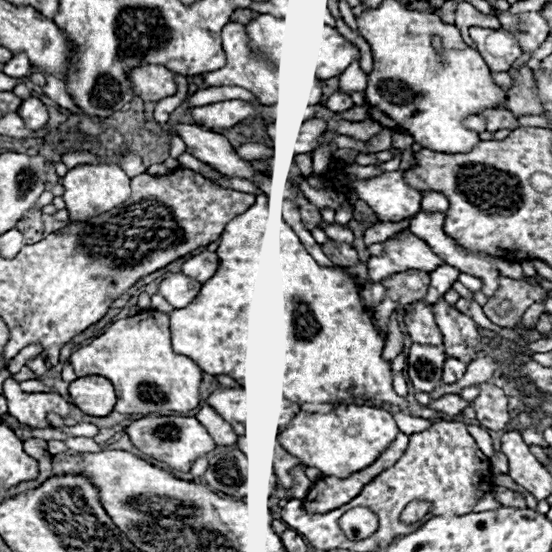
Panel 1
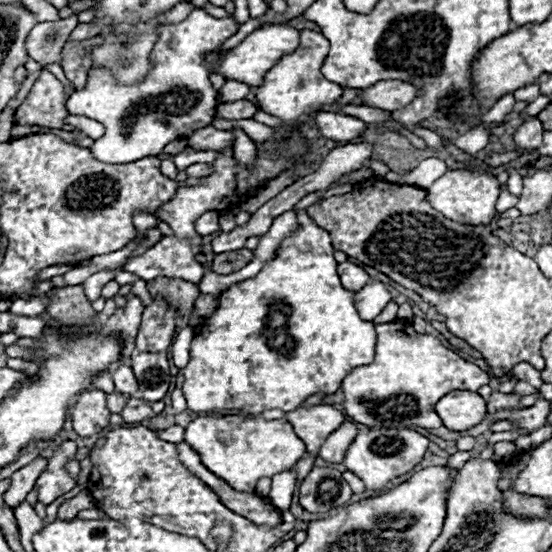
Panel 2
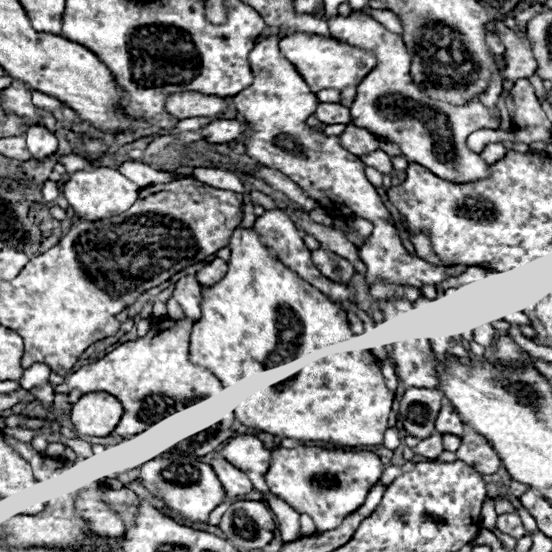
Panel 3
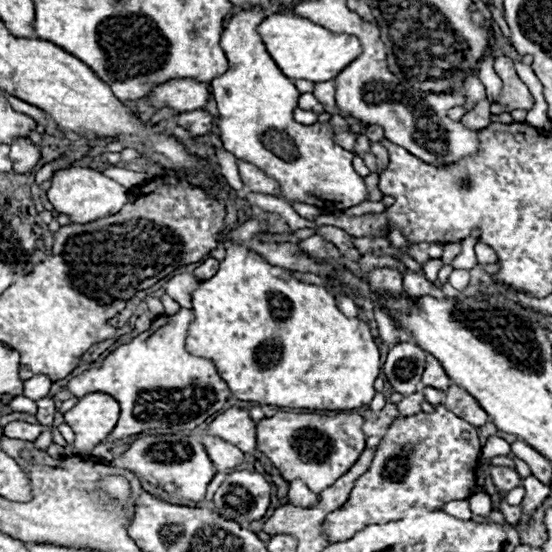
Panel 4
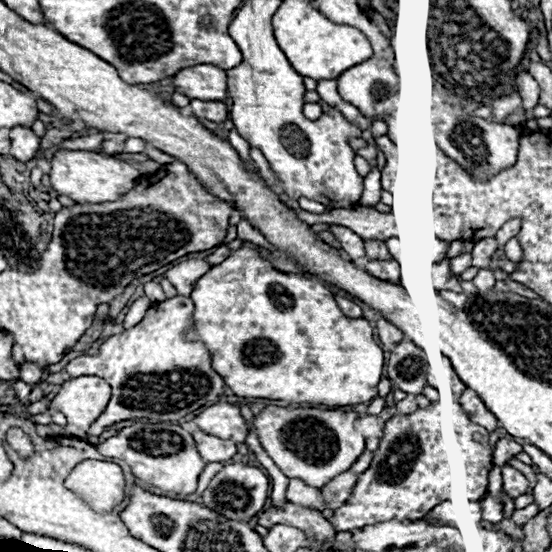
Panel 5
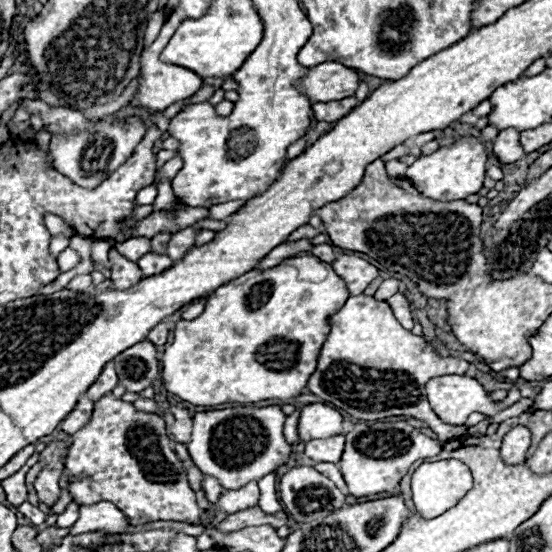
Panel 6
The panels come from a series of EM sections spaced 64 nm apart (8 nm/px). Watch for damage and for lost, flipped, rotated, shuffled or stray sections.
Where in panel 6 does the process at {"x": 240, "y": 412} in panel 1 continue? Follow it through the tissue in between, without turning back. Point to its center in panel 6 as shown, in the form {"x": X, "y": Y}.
{"x": 315, "y": 421}

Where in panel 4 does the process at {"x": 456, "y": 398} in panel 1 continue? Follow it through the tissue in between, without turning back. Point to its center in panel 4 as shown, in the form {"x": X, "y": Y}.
{"x": 412, "y": 405}

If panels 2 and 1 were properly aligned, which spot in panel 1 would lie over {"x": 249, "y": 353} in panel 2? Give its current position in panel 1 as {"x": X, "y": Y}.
{"x": 331, "y": 345}

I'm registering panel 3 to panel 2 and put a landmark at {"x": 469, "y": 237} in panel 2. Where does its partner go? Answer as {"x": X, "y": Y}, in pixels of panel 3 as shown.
{"x": 95, "y": 236}

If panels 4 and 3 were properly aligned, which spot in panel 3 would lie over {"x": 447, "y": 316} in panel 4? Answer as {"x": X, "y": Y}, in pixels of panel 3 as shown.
{"x": 468, "y": 371}

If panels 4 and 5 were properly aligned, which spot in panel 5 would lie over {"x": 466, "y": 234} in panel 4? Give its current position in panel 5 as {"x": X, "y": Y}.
{"x": 499, "y": 234}

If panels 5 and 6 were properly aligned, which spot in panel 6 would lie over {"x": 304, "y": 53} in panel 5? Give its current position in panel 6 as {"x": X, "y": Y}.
{"x": 232, "y": 52}

